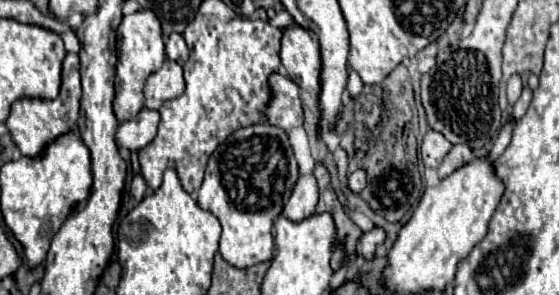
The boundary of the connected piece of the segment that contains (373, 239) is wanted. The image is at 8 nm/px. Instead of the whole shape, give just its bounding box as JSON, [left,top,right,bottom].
[357,226,385,260]

